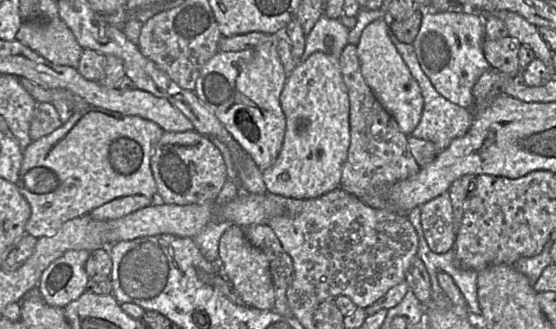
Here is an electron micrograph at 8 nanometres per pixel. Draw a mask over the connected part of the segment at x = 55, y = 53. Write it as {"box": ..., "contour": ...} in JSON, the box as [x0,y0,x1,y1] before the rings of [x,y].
{"box":[16,17,83,67],"contour":[[[59,17],[47,21],[23,21],[16,38],[56,65],[77,67],[83,51]]]}

